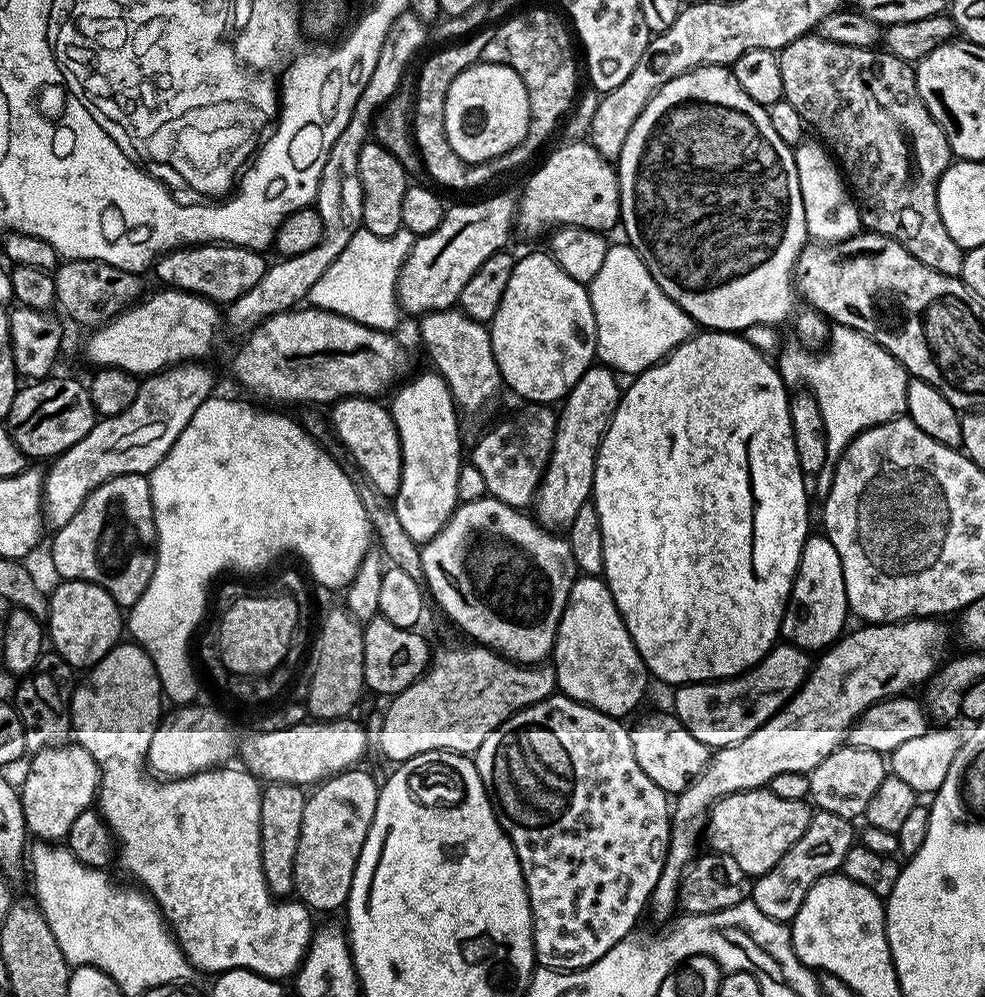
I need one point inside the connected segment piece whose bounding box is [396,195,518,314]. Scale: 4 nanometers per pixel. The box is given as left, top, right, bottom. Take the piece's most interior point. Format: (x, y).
(438, 265)

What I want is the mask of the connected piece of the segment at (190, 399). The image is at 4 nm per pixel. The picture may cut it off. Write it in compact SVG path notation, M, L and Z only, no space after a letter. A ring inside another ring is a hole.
M189 362L141 379L134 402L130 402L122 414L97 419L82 442L70 446L70 450L47 465L42 507L44 522L49 529L59 530L66 526L91 492L107 480L126 474L148 476L156 469L189 424L195 410L213 395L214 376L204 366L200 362Z

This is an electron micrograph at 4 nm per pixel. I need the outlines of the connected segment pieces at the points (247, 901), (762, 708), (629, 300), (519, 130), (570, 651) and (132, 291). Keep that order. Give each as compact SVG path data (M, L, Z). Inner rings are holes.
M121 642L115 648L111 648L106 655L101 658L91 668L87 669L84 681L77 683L72 689L72 736L75 743L80 744L96 759L96 764L100 767L100 786L98 789L98 811L103 816L108 828L111 830L115 843L118 845L118 864L128 876L133 876L135 883L143 891L155 900L160 911L164 913L164 919L168 922L168 927L172 929L180 948L184 951L185 958L192 965L193 969L211 974L229 972L232 968L249 968L251 972L256 972L259 976L266 976L274 980L283 981L284 976L291 977L304 961L304 953L308 950L308 945L312 943L314 931L313 913L308 905L301 904L295 899L288 898L281 902L273 897L272 892L266 886L266 878L262 874L262 854L260 853L260 794L262 784L257 777L243 767L221 766L215 769L216 780L204 780L208 778L179 778L165 779L161 782L155 775L150 774L150 769L146 763L148 751L150 750L151 738L161 719L162 712L156 707L162 701L162 689L158 670L154 662L144 652L144 649L135 642Z
M777 643L771 652L767 652L762 657L756 667L749 668L747 672L742 672L738 676L730 676L727 680L697 682L677 687L675 689L676 708L674 708L674 714L684 723L686 730L690 730L690 734L694 734L694 738L698 738L698 742L707 744L709 749L725 748L734 742L742 742L742 738L754 734L754 730L758 730L758 726L766 723L802 687L810 671L808 656L809 653L805 649L798 648L794 644Z
M609 243L606 259L587 285L596 319L596 355L601 365L617 373L639 374L653 368L694 332L694 321L654 282L646 262L631 244Z
M478 63L471 64L458 78L454 78L450 85L450 94L446 94L446 114L444 115L444 129L446 138L458 154L468 164L484 164L487 160L497 160L502 154L506 154L522 138L526 138L526 130L530 126L530 102L526 94L526 86L522 86L522 78L514 74L510 66L501 64Z
M580 574L572 583L572 589L556 631L556 645L552 648L550 660L554 665L559 691L563 695L577 700L580 704L589 704L592 708L617 718L624 718L627 712L632 712L639 706L640 699L648 688L648 680L650 681L649 670L630 638L630 630L626 630L626 622L622 622L618 606L600 576Z
M65 259L57 263L54 273L56 304L74 323L95 330L141 299L145 289L140 279L137 273L110 266L101 260Z

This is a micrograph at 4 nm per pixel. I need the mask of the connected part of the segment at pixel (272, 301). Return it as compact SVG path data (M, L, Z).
M401 14L392 23L386 34L386 42L382 42L382 54L378 54L378 62L370 74L370 82L358 94L358 102L350 114L350 118L340 129L338 138L334 138L334 146L326 154L326 166L322 166L322 178L318 182L318 190L314 207L322 218L322 242L314 246L314 250L306 250L306 254L289 256L277 259L269 263L264 277L255 284L242 298L227 305L226 324L232 327L236 334L246 336L271 316L277 316L283 312L291 312L297 306L307 301L310 290L314 290L314 282L330 270L330 266L350 246L350 238L354 238L356 232L361 231L364 219L362 218L362 182L358 178L358 154L362 152L362 146L369 143L372 130L372 119L382 105L396 94L398 86L405 83L404 71L408 63L416 56L416 51L424 44L429 29L421 23L417 16Z

